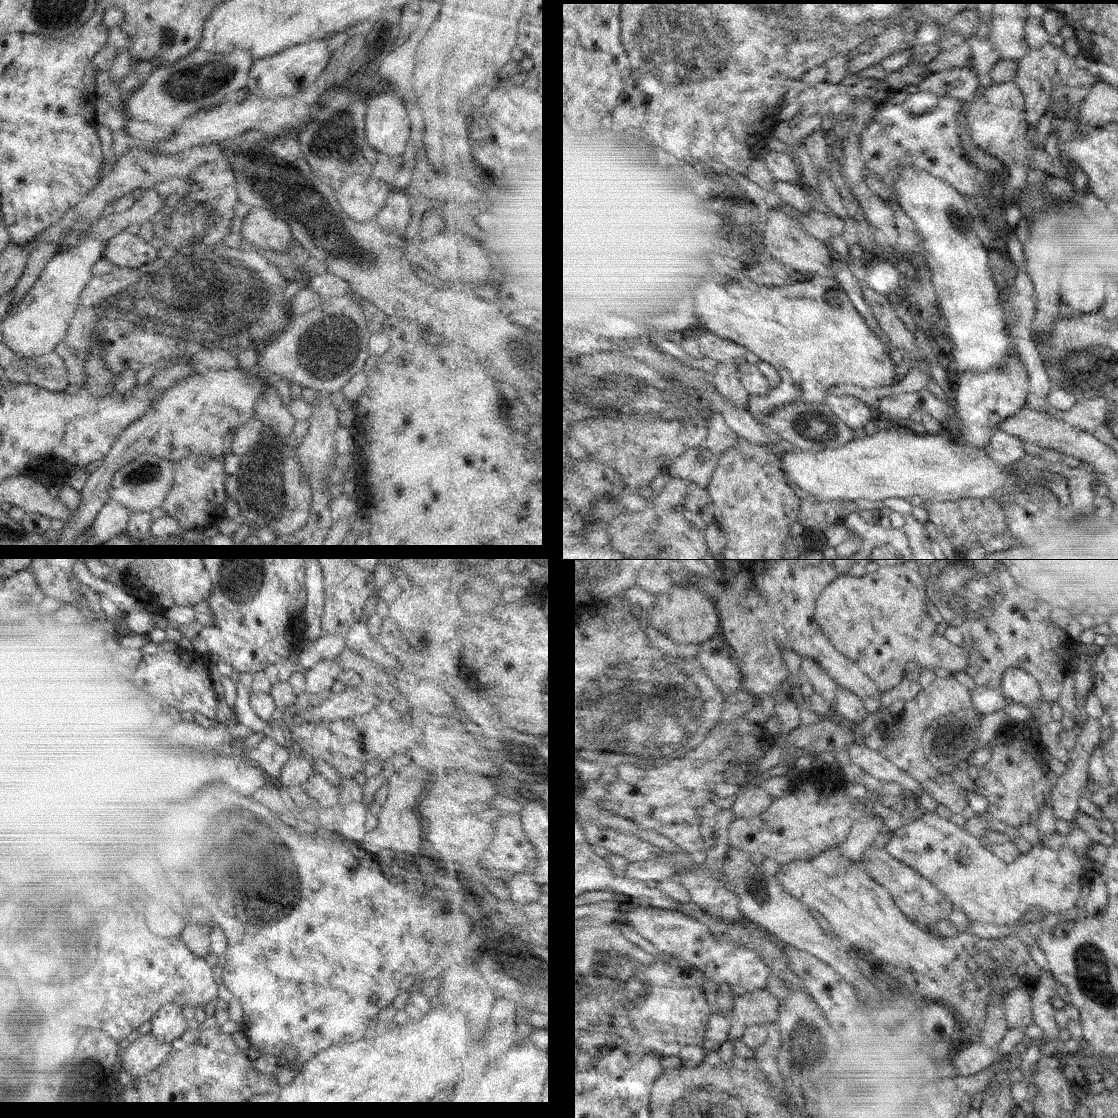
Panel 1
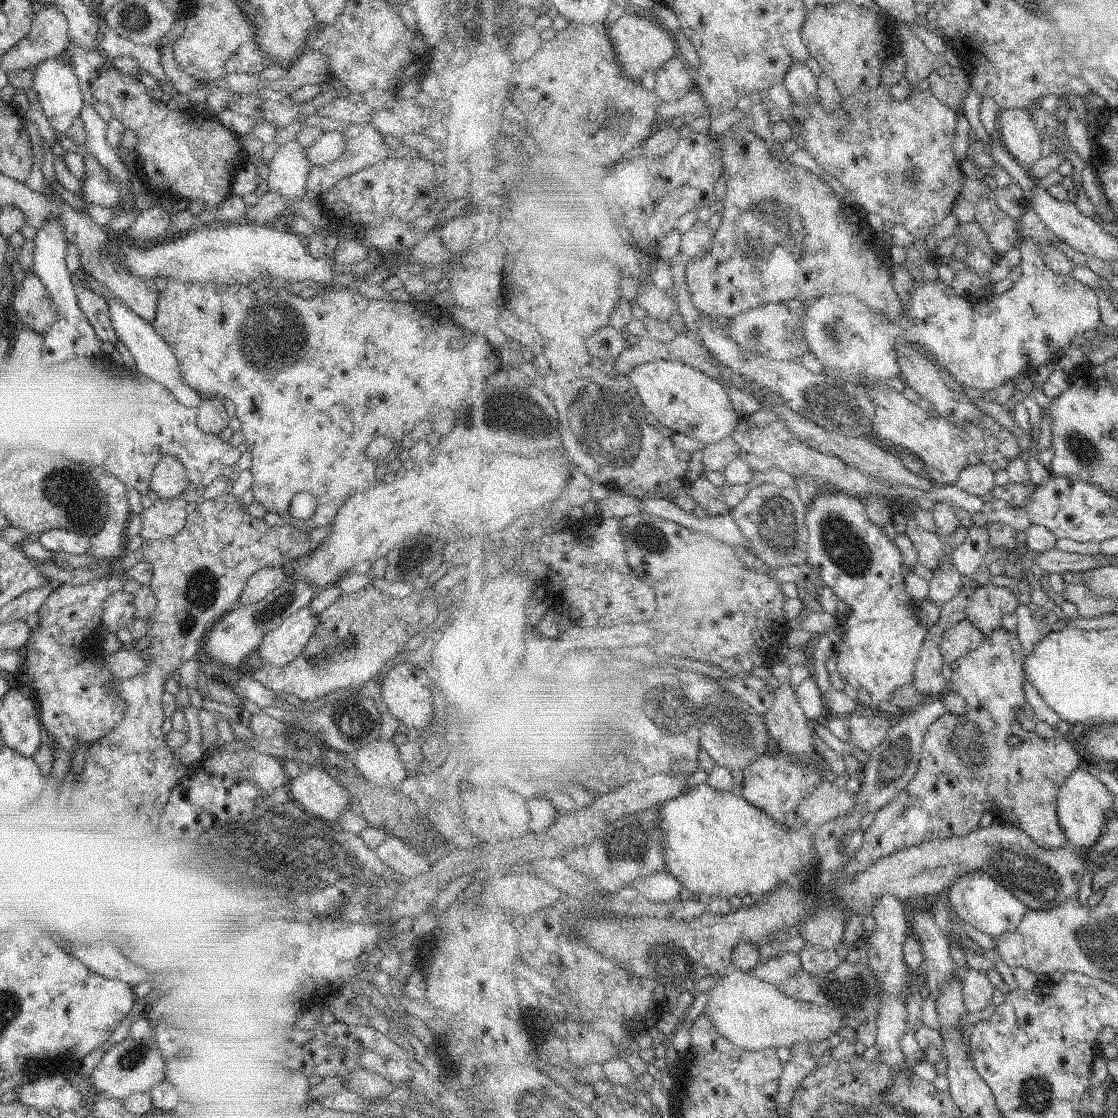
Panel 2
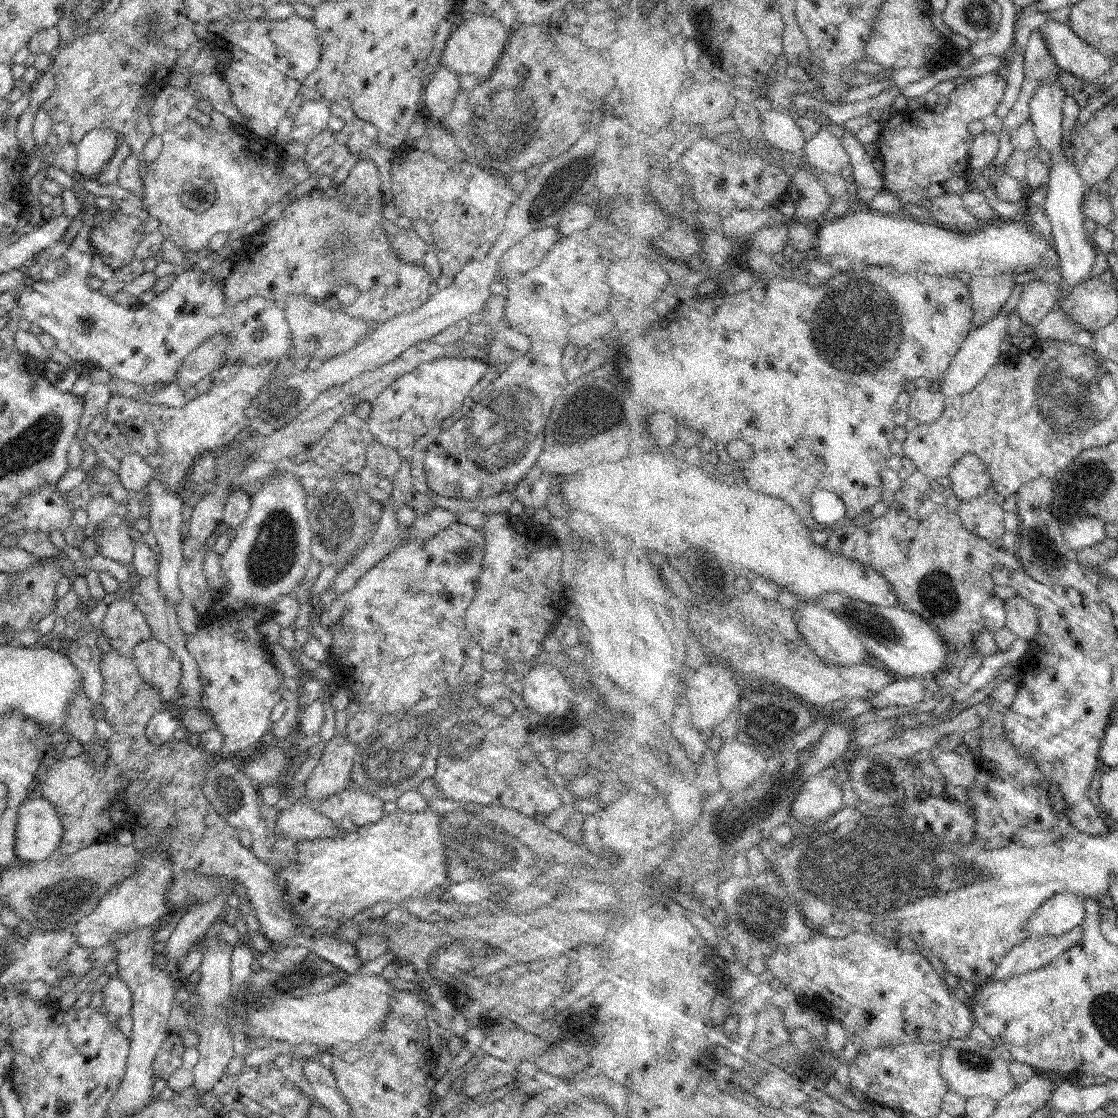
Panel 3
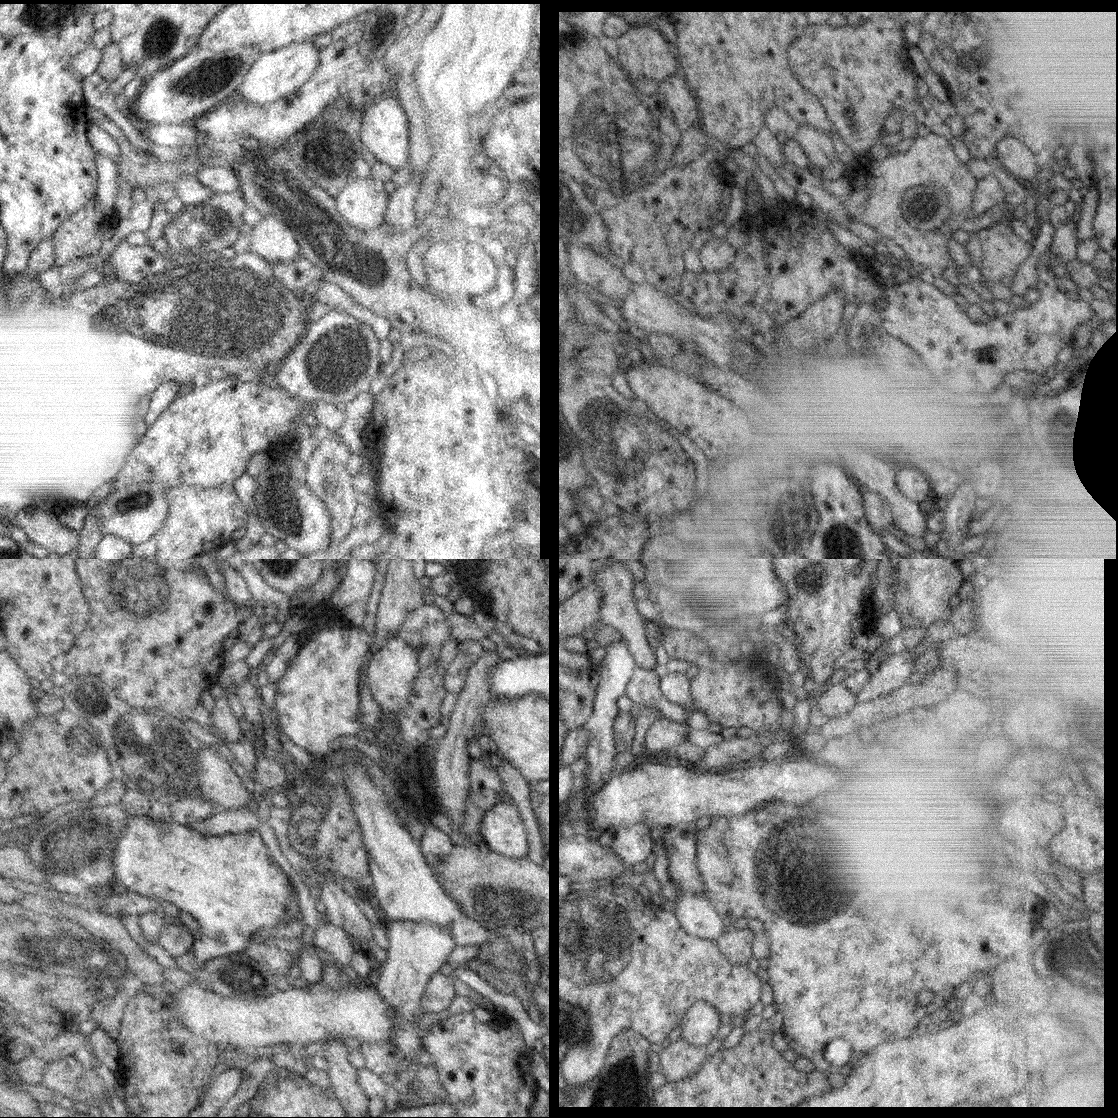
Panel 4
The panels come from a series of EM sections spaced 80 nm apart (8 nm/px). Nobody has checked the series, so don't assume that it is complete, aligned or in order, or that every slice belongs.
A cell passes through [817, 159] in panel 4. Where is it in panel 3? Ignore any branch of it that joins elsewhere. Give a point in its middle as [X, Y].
[309, 120]

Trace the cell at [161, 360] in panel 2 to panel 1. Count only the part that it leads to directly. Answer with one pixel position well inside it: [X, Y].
[162, 921]

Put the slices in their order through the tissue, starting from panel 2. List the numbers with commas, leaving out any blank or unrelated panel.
2, 3, 4, 1

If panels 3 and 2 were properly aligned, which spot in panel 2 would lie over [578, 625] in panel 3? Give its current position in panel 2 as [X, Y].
[539, 610]

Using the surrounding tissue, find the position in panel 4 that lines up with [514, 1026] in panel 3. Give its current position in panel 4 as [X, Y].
[34, 1025]

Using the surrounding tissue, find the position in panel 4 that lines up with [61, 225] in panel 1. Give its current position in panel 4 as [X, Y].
[59, 234]

